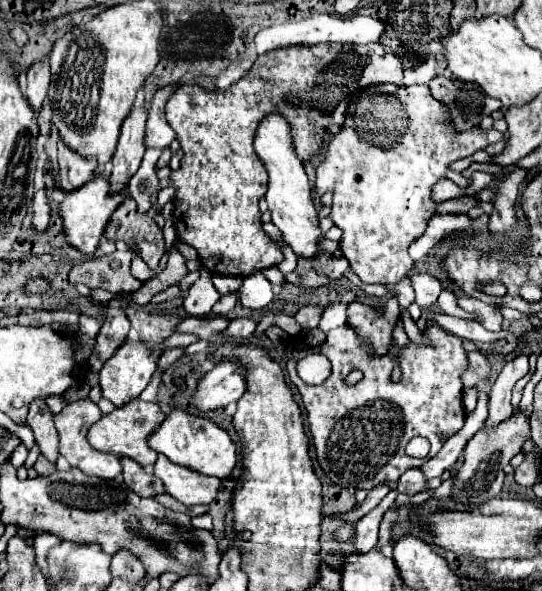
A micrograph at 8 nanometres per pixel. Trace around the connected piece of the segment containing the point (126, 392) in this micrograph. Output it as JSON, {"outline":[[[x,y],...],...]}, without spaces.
{"outline":[[[125,340],[99,372],[103,396],[115,406],[123,406],[145,390],[155,368],[155,356],[143,342]]]}

